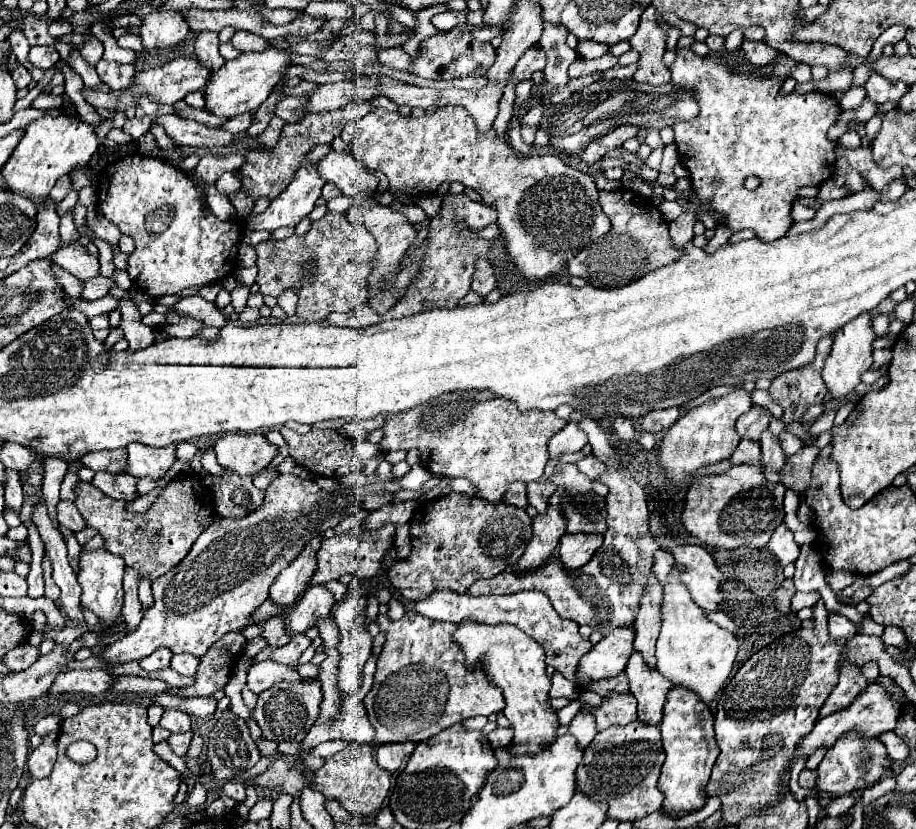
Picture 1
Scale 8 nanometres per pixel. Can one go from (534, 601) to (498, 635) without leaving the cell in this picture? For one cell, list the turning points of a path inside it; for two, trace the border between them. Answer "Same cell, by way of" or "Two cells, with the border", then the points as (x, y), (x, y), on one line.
Two cells, with the border (457, 624), (464, 622), (464, 619), (472, 619), (475, 622), (488, 623), (490, 625), (499, 625), (500, 623), (512, 624), (543, 647), (546, 665)

